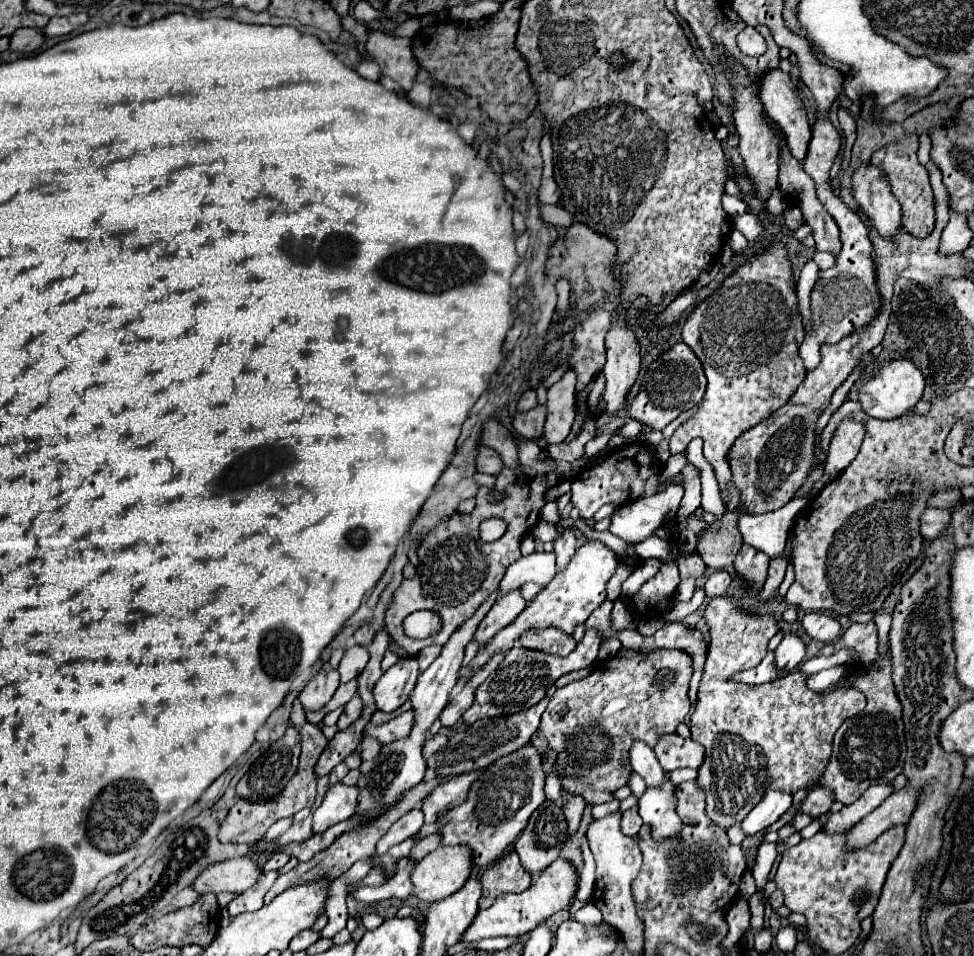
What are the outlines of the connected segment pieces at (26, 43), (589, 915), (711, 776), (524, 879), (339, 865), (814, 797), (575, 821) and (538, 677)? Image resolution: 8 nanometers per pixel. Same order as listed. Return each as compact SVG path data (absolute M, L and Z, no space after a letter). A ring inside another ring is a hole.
M17 29L17 33L11 35L11 51L19 51L19 53L31 53L35 49L39 49L43 45L45 37L43 31L39 29Z
M589 901L575 913L575 919L581 923L601 923L601 911L593 901Z
M735 597L711 599L705 607L705 621L709 625L709 653L705 673L699 685L699 699L691 715L691 739L705 747L703 765L697 771L697 785L705 793L707 817L721 829L731 829L741 823L747 813L761 801L769 789L781 789L783 793L795 793L799 789L811 789L813 781L821 777L825 765L829 765L833 735L847 717L857 715L865 707L865 695L857 689L837 689L837 695L817 693L807 687L807 673L789 673L765 685L737 683L731 677L753 669L767 653L769 639L779 633L781 625L773 615L759 615L745 611L737 605Z
M515 851L507 853L499 861L491 863L481 877L483 895L479 901L479 909L491 907L491 903L505 893L523 893L531 885L531 877L519 865L519 857Z
M433 775L431 779L421 781L421 785L417 785L417 789L413 789L413 793L405 793L405 797L401 797L401 805L393 805L393 809L389 809L389 813L385 813L385 817L377 817L377 821L369 821L369 825L353 827L351 831L347 831L347 833L343 833L339 839L335 839L327 849L319 851L311 861L303 861L303 863L299 863L295 869L291 869L289 873L279 875L277 881L273 883L273 887L267 891L265 903L271 903L271 899L273 899L275 895L279 895L281 891L285 891L287 887L307 883L307 881L311 881L311 879L315 879L315 877L319 877L319 875L329 875L331 879L335 879L335 877L339 877L341 873L345 873L357 859L367 859L367 857L371 857L371 855L375 853L377 841L389 831L389 827L391 827L399 817L403 817L407 811L411 811L411 809L415 809L419 803L423 803L423 799L429 797L429 793L433 793L433 789L435 789L437 785L441 785L443 781L445 781L445 779L439 777L439 775Z
M819 785L807 793L807 797L801 805L801 813L807 813L811 817L819 817L831 809L833 801L835 801L833 793L829 793L829 789L821 789L821 785Z
M569 795L563 797L563 803L565 803L565 817L567 817L567 823L569 823L569 833L575 833L577 827L579 827L585 803L583 803L581 797L569 797Z
M587 629L585 635L583 635L583 639L573 649L573 653L569 653L567 657L553 657L551 653L539 653L537 649L525 649L521 645L513 647L505 655L505 659L501 661L501 665L495 671L491 671L489 677L477 687L477 691L475 691L475 703L463 715L463 721L467 725L471 725L477 719L497 717L497 715L513 715L513 713L531 709L533 705L537 705L545 697L547 689L561 675L565 675L569 671L579 671L579 669L591 667L597 661L599 643L601 643L601 635L595 629Z

